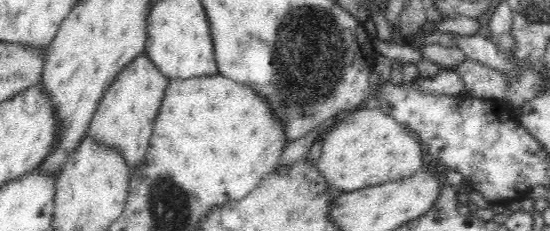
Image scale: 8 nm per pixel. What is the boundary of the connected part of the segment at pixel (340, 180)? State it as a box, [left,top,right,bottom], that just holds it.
[317,107,422,192]

